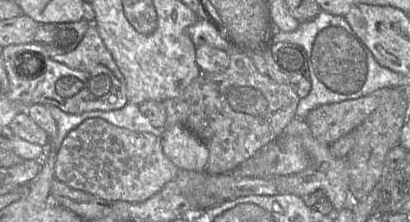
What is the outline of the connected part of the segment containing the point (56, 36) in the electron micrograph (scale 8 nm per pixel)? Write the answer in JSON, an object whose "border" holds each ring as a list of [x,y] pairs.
{"border":[[[85,20],[72,23],[39,24],[34,42],[54,53],[66,54],[78,46],[89,25]]]}

